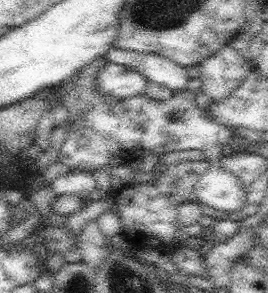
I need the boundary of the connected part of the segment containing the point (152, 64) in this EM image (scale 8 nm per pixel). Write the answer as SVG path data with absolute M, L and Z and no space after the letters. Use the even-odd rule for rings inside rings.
M111 48L104 58L108 62L127 65L137 70L151 83L167 87L170 93L185 89L190 80L188 69L156 53L137 53L130 49Z

